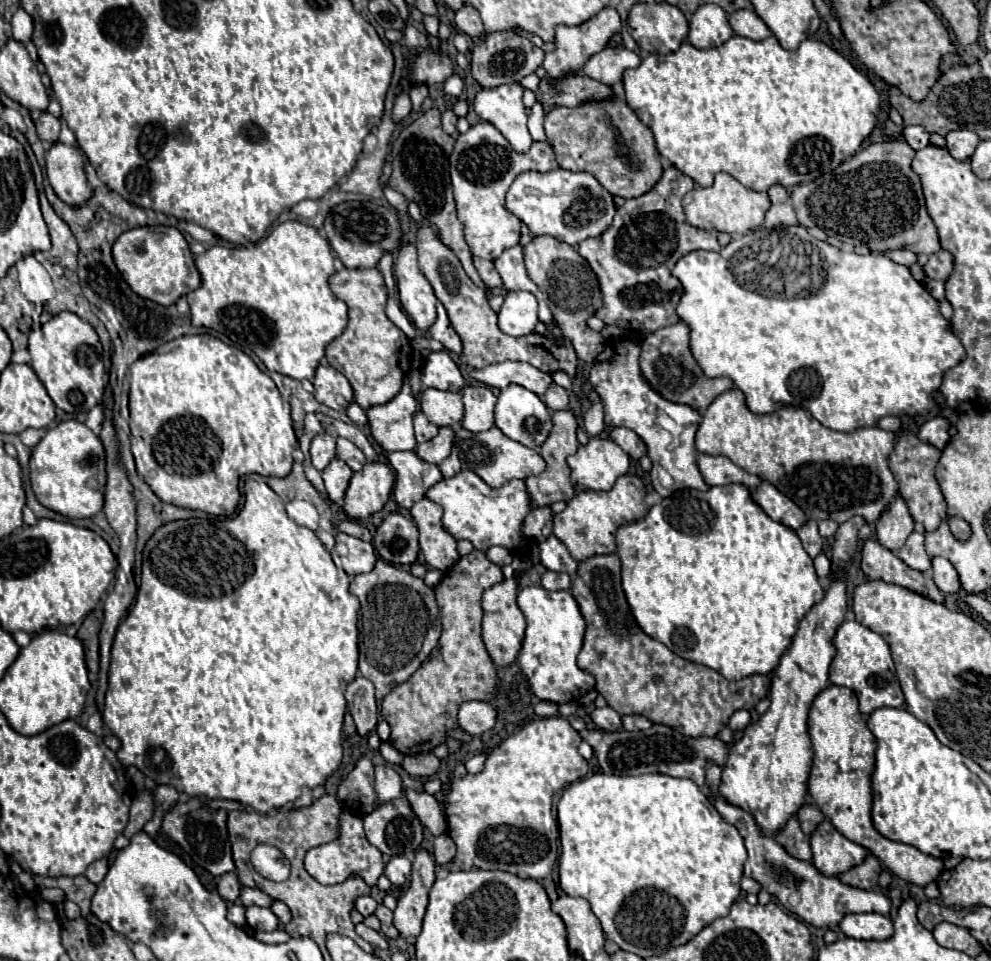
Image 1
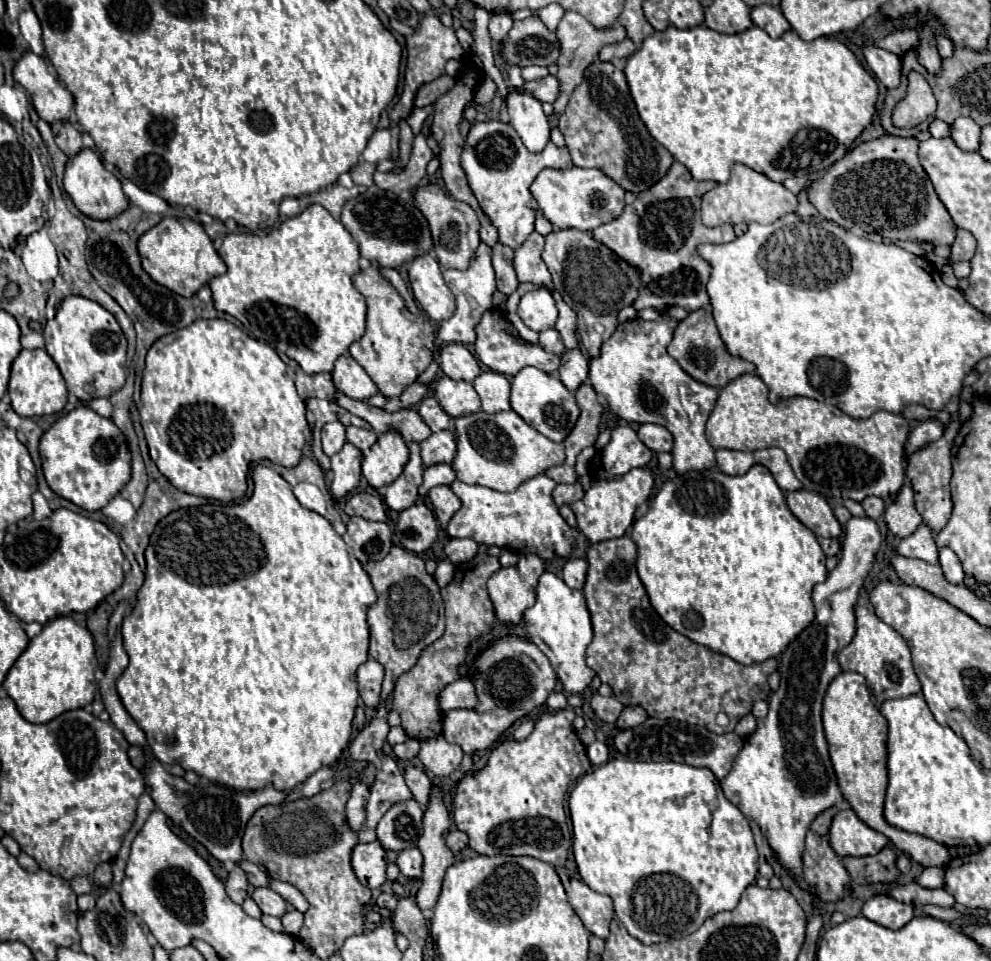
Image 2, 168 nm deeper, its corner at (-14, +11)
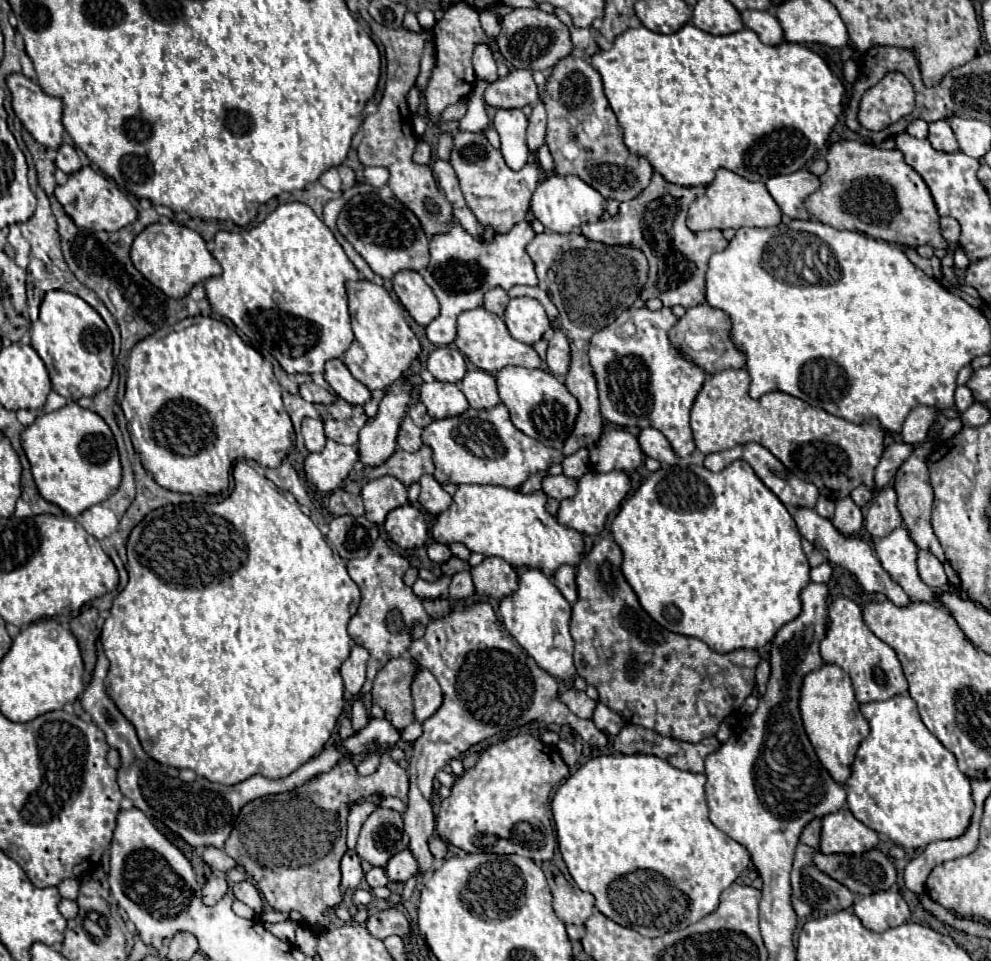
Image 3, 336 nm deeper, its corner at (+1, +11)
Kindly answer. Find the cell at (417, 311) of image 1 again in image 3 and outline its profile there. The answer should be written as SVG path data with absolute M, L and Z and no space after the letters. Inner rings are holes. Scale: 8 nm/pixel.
M417 271L397 273L393 277L393 291L417 325L429 325L437 317L437 297Z

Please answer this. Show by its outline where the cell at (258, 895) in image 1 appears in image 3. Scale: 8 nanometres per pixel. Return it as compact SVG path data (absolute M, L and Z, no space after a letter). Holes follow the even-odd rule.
M203 847L203 849L199 851L199 855L201 855L201 859L203 859L213 871L217 871L217 873L225 873L227 869L237 867L237 863L235 863L225 851L221 851L221 849L217 849L217 847Z

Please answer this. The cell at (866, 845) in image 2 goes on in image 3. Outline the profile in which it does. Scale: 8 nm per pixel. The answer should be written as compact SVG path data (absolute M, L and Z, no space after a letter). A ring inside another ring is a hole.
M841 809L823 817L821 853L865 853L875 849L877 843L877 833L855 819L849 809Z

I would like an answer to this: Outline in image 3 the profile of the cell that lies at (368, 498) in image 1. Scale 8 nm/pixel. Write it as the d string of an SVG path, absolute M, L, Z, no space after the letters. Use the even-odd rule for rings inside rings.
M407 379L391 385L379 403L377 415L369 419L361 429L359 457L365 465L371 465L371 467L381 465L397 449L399 425L413 399L411 391L413 391L413 385Z

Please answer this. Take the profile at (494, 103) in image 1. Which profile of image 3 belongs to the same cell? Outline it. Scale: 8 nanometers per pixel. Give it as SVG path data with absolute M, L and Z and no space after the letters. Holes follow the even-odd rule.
M497 109L493 127L501 137L501 153L505 163L517 171L523 169L529 161L529 151L525 143L527 117L521 109Z

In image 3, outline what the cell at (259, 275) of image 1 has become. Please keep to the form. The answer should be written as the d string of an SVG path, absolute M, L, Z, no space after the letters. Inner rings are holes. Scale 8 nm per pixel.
M285 203L267 215L259 225L237 231L219 231L215 235L213 257L221 263L223 275L207 279L205 291L211 307L251 341L261 343L287 373L323 373L325 361L341 357L353 343L351 319L347 309L347 279L359 279L359 271L345 255L331 229L305 203Z

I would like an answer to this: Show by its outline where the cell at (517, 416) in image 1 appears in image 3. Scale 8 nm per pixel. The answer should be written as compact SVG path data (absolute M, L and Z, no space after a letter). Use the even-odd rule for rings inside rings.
M503 367L495 375L501 401L511 413L513 425L525 435L537 439L539 443L559 449L573 431L575 419L579 415L577 399L567 391L565 383L543 369L525 369L525 367Z

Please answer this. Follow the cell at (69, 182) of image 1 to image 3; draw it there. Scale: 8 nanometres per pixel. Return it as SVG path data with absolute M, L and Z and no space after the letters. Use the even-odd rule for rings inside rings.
M83 167L81 171L69 175L69 181L55 189L55 197L65 207L67 215L75 221L75 225L83 229L117 231L137 219L137 209L131 205L131 201L113 183L109 183L103 175L95 173L91 167Z

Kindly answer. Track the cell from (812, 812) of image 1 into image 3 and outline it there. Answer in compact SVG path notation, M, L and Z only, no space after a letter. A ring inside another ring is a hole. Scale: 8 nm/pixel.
M813 819L813 821L803 829L801 843L817 849L817 847L819 847L819 837L821 837L821 821L819 821L819 819Z

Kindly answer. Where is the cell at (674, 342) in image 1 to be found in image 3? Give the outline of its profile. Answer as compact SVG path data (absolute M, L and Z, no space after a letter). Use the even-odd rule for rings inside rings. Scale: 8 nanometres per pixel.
M701 303L697 307L691 307L679 321L677 325L669 331L669 339L673 341L673 345L677 349L681 349L689 361L701 365L707 373L717 373L717 371L723 371L723 369L739 369L739 367L745 367L745 355L735 347L735 343L729 339L729 331L731 331L731 321L727 317L725 311L721 309L715 309L711 307L709 303ZM687 333L693 333L693 335L705 335L709 339L709 347L703 349L703 351L693 351L685 345L685 335Z

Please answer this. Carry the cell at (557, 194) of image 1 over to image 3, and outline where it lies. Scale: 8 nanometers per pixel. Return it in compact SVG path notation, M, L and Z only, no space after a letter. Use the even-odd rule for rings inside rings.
M555 173L553 177L537 185L531 199L531 211L535 219L539 219L545 229L555 231L555 233L571 233L575 227L581 227L589 221L599 221L605 209L607 209L607 201L603 199L603 195L597 193L593 187L589 187L585 181L581 181L575 175L561 177Z

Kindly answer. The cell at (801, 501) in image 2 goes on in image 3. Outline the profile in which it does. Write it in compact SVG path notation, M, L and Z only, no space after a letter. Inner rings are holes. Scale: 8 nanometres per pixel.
M795 509L793 511L793 519L795 519L797 527L799 527L799 533L809 543L813 543L831 563L841 565L843 569L847 569L849 573L853 573L867 593L883 593L897 607L905 607L905 605L911 603L911 597L889 577L889 573L881 567L879 559L873 555L871 547L861 537L845 537L843 533L839 533L833 527L833 523L829 519L821 517L815 509Z

